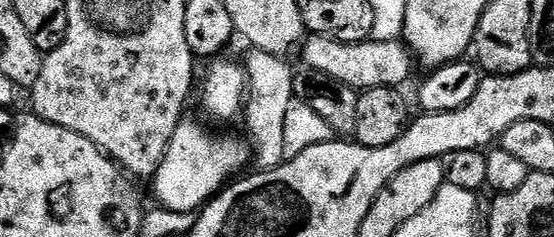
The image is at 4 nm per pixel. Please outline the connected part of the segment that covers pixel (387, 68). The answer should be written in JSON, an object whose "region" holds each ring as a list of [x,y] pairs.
{"region":[[[310,35],[301,44],[300,56],[307,68],[312,71],[325,73],[336,81],[344,81],[359,93],[377,87],[401,88],[402,83],[410,79],[410,74],[416,67],[416,59],[409,47],[402,41],[376,41],[373,37],[365,39],[362,43],[345,43],[336,41],[332,37]]]}

